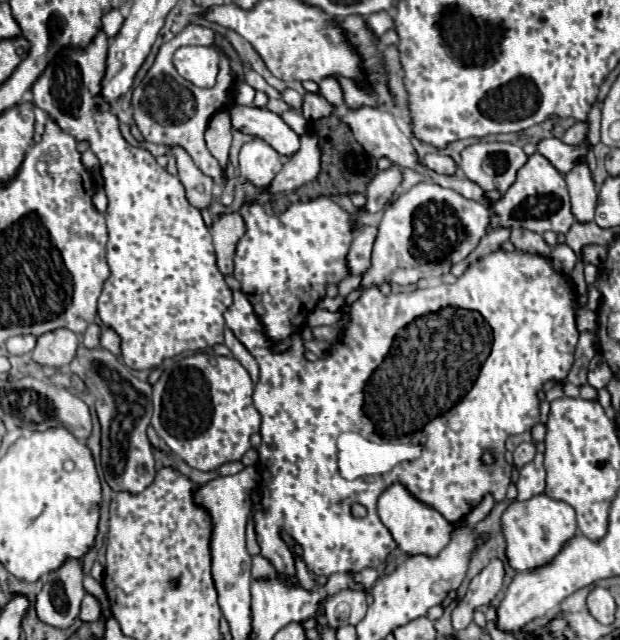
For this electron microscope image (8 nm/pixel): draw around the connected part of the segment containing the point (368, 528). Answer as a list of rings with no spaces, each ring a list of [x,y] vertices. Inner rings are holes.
[[[497,250],[479,258],[475,264],[469,264],[465,274],[451,286],[439,284],[435,288],[389,296],[383,296],[377,286],[365,288],[361,298],[351,304],[351,322],[329,354],[317,362],[307,362],[303,340],[297,334],[293,336],[291,350],[273,354],[249,300],[241,290],[233,290],[233,304],[225,312],[225,324],[253,354],[261,370],[261,378],[253,392],[253,404],[263,418],[263,442],[259,446],[261,481],[257,491],[265,512],[259,516],[255,511],[253,516],[261,554],[267,556],[277,572],[291,572],[291,576],[295,576],[293,556],[279,536],[279,530],[283,528],[303,548],[305,564],[315,576],[331,576],[335,572],[355,574],[363,568],[377,568],[395,548],[395,540],[377,518],[377,498],[395,482],[405,484],[415,498],[435,508],[449,522],[463,520],[487,492],[491,492],[497,502],[505,500],[511,482],[511,466],[505,460],[505,440],[513,434],[531,430],[539,422],[537,392],[543,382],[563,380],[571,370],[579,338],[575,310],[577,294],[567,276],[553,270],[549,258],[519,250]],[[415,432],[419,432],[419,444],[388,439]],[[483,450],[493,450],[497,462],[483,466]],[[355,502],[367,508],[365,518],[355,520],[351,516],[349,510]]]

